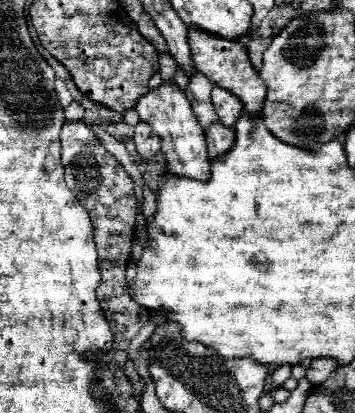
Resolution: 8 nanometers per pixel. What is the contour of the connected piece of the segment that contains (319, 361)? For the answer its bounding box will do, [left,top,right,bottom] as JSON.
[306,358,338,386]

